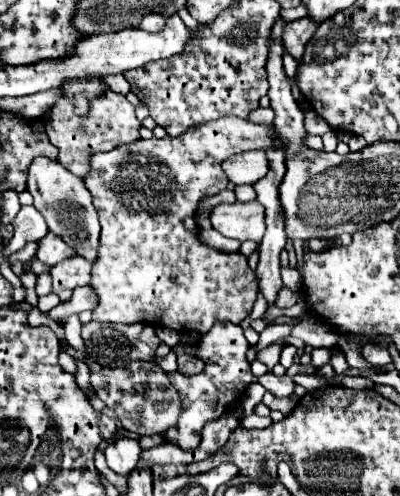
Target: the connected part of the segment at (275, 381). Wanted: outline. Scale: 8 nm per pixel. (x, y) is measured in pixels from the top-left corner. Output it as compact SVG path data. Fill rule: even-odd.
M266 372L266 374L262 374L260 378L258 378L258 382L266 388L266 390L270 390L274 396L278 396L278 398L286 398L286 396L290 396L292 392L294 392L294 388L296 388L296 384L294 384L294 380L290 378L290 376L274 376L272 372Z

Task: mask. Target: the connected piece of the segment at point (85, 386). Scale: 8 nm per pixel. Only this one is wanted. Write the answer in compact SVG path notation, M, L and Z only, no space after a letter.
M76 362L78 364L78 374L76 374L76 384L78 384L78 388L80 390L84 390L84 394L88 396L88 398L92 398L92 388L90 388L90 370L88 370L88 366L84 364L84 362Z

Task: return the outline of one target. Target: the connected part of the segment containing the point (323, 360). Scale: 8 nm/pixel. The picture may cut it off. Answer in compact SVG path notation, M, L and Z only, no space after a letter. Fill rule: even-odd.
M315 348L311 353L311 364L320 367L329 363L332 352L332 348Z

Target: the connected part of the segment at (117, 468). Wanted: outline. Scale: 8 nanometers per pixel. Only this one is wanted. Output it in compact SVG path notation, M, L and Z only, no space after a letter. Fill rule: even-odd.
M118 436L112 444L108 444L104 456L110 470L114 470L116 474L128 476L136 468L140 452L142 450L138 446L138 440L128 436Z

